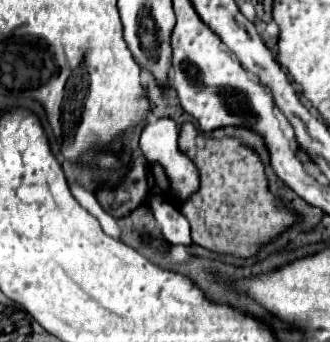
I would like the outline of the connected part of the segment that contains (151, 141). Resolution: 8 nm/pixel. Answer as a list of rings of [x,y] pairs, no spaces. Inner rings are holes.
[[[157,119],[157,121],[151,121],[141,131],[139,147],[141,147],[141,153],[145,155],[145,159],[151,165],[157,163],[157,165],[161,165],[165,169],[165,175],[167,175],[169,185],[171,185],[171,193],[183,203],[185,199],[189,199],[199,189],[199,171],[197,171],[197,165],[179,149],[177,139],[179,139],[179,129],[177,129],[175,121],[171,121],[171,119]]]

